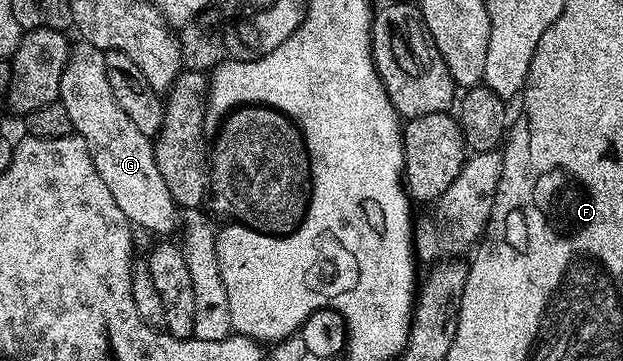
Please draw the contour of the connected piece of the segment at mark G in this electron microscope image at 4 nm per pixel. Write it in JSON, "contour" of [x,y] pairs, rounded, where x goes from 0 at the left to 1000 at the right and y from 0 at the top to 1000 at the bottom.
{"contour":[[[127,116],[116,130],[114,158],[108,163],[104,183],[104,205],[98,211],[98,249],[95,252],[95,277],[104,294],[104,305],[111,305],[111,327],[114,330],[116,357],[146,407],[146,435],[156,460],[156,482],[162,482],[162,504],[169,504],[169,515],[175,515],[175,537],[181,537],[181,560],[188,560],[188,571],[194,571],[194,593],[201,593],[201,604],[209,609],[218,634],[238,632],[242,643],[274,643],[291,609],[291,587],[284,573],[281,551],[271,537],[271,515],[265,515],[265,493],[258,493],[258,471],[252,471],[252,449],[249,446],[249,416],[244,391],[233,371],[226,371],[226,360],[220,360],[220,349],[213,349],[213,338],[207,338],[207,316],[201,316],[201,305],[194,305],[194,294],[188,294],[188,271],[181,271],[181,238],[175,238],[175,216],[172,213],[172,186],[169,183],[169,147],[164,133],[152,133],[148,122]]]}

